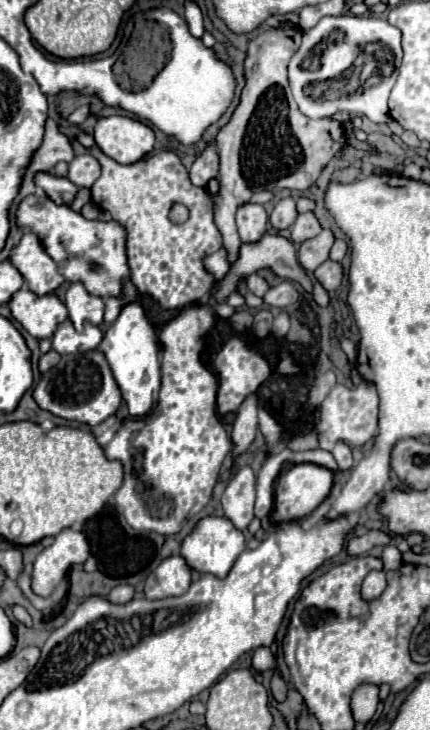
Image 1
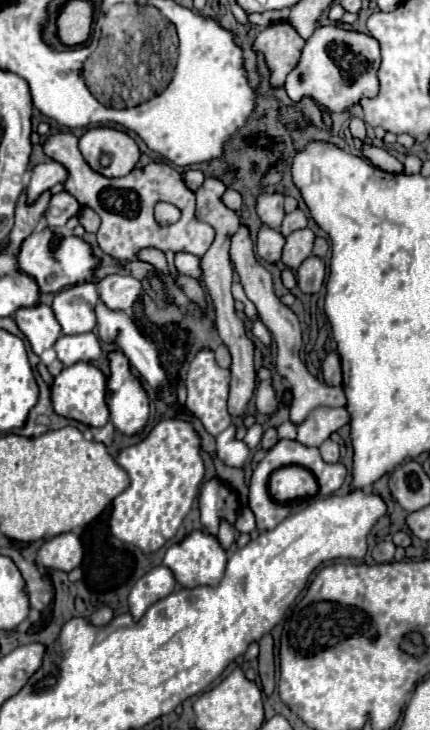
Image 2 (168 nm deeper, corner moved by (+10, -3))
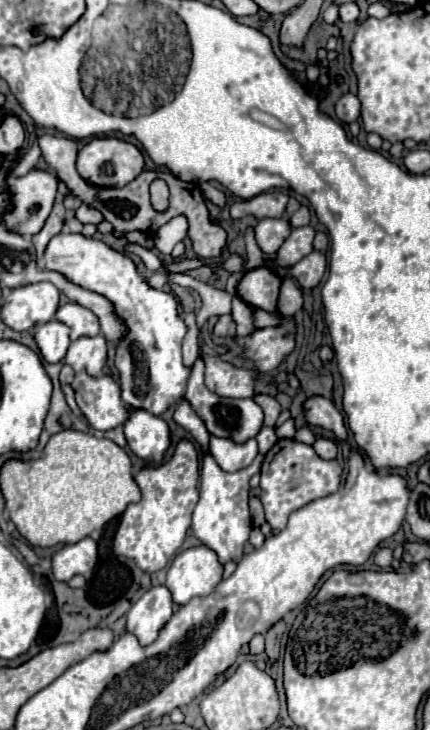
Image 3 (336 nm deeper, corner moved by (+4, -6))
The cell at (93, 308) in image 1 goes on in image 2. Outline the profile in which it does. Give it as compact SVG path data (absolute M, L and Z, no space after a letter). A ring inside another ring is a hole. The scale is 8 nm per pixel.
M86 281L74 287L62 289L54 295L52 311L62 325L64 335L78 335L88 333L96 327L94 307L98 303L96 285Z

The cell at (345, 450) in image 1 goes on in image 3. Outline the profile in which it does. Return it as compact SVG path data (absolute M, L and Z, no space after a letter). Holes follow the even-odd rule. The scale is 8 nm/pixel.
M318 438L318 440L314 442L314 450L316 450L316 454L318 454L320 458L324 458L324 460L332 460L332 458L336 458L336 454L338 454L336 442L334 442L334 440L328 440L328 438Z

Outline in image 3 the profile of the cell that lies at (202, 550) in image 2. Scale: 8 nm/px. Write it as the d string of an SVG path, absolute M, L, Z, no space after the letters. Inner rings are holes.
M206 546L180 552L168 568L166 586L176 604L186 604L194 596L210 594L222 580L224 566L218 554Z

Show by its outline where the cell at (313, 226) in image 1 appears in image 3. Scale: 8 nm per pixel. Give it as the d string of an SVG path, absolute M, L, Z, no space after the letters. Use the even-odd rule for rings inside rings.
M302 206L298 212L294 212L294 214L288 218L288 222L290 222L290 226L292 226L292 228L308 226L308 222L310 222L310 212L308 212L308 208L306 208L306 206Z

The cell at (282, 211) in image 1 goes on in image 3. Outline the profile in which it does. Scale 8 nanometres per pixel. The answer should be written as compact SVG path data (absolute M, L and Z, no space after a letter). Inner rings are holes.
M264 192L258 194L250 200L240 200L230 206L230 216L232 218L244 218L244 216L254 216L258 220L262 218L282 218L286 212L288 196L284 192Z

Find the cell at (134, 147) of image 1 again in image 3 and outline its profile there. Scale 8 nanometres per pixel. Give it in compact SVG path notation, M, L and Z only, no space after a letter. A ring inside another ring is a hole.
M92 138L80 152L78 152L78 162L76 168L80 176L94 184L94 186L126 186L132 182L144 168L144 158L142 152L126 140L120 138Z

